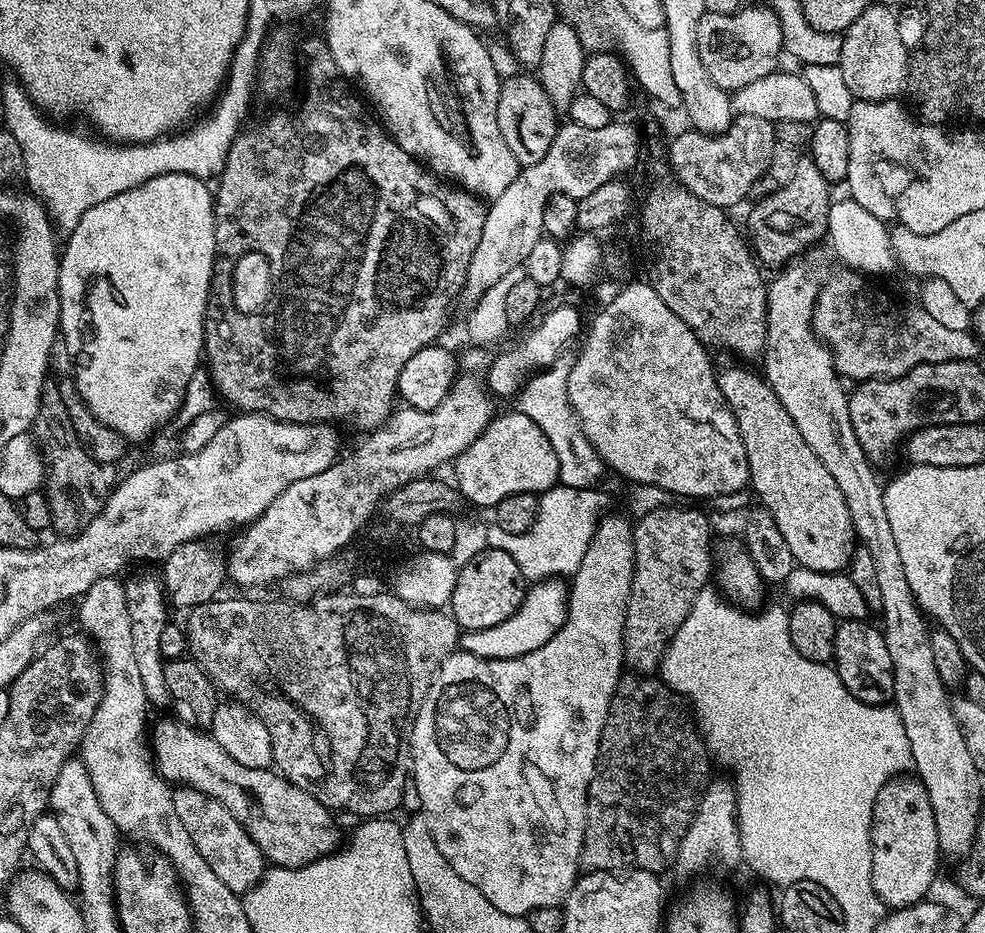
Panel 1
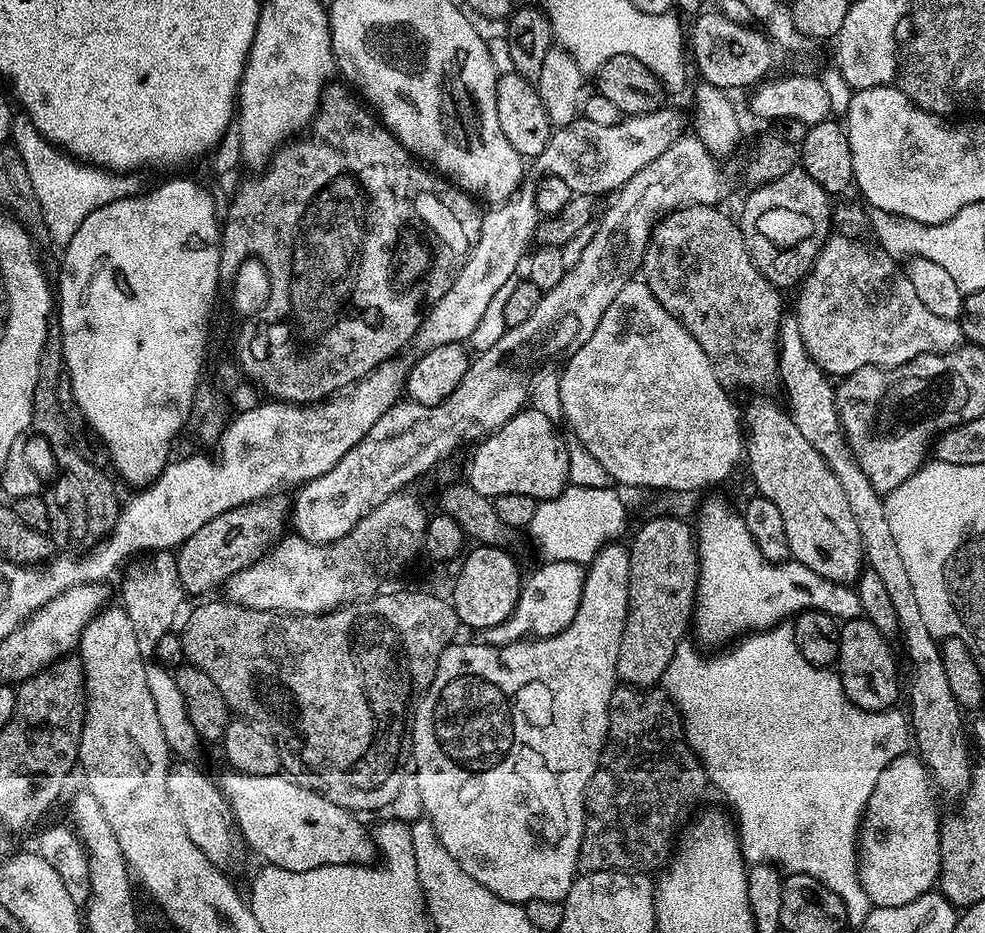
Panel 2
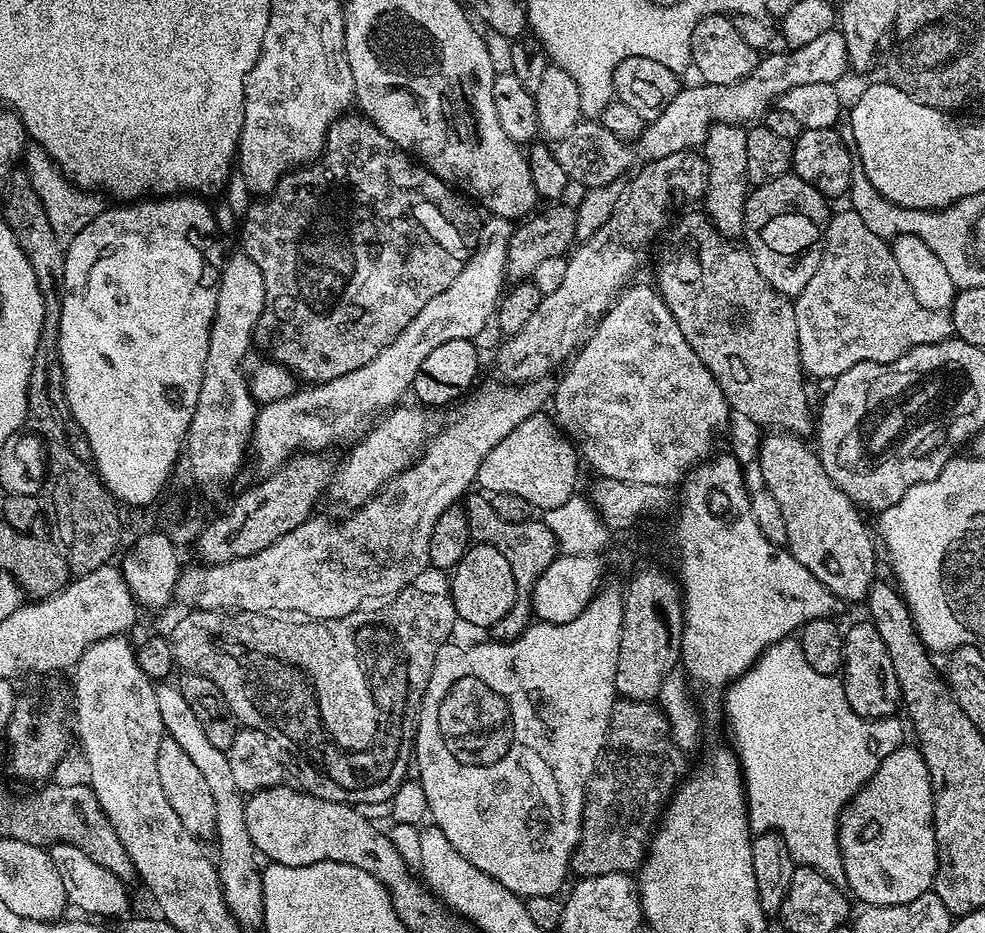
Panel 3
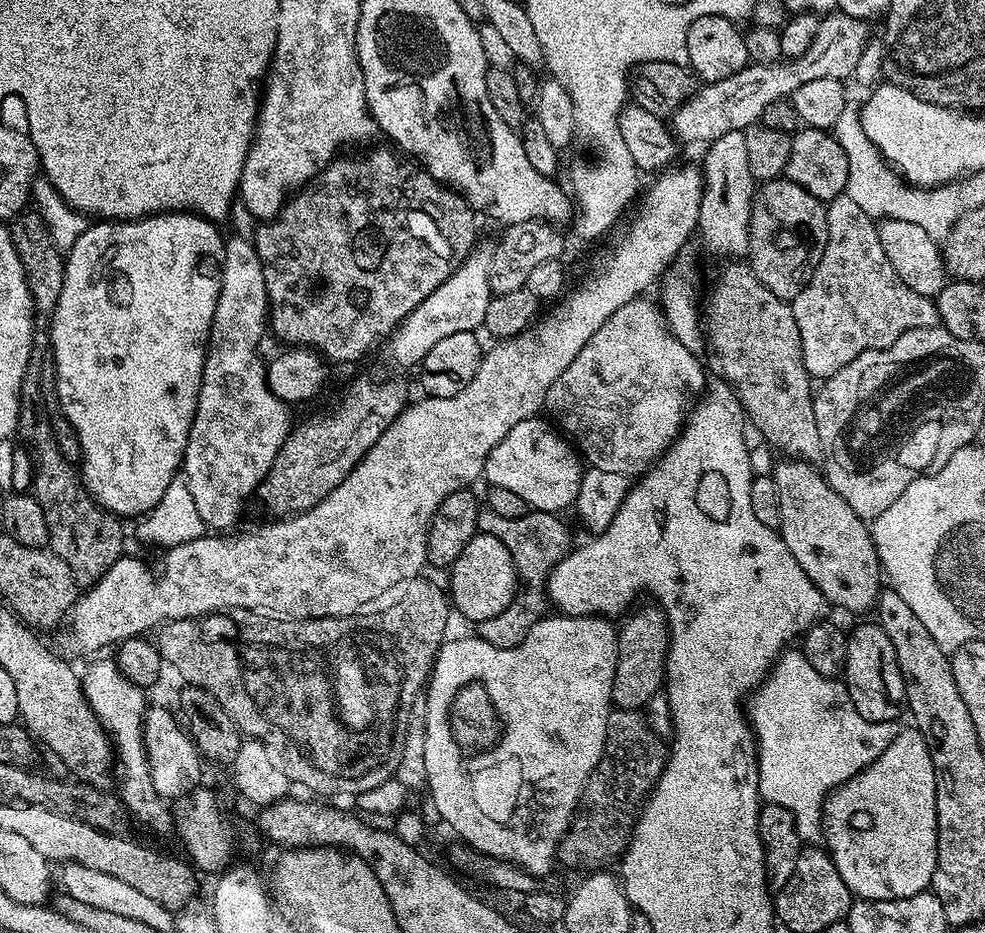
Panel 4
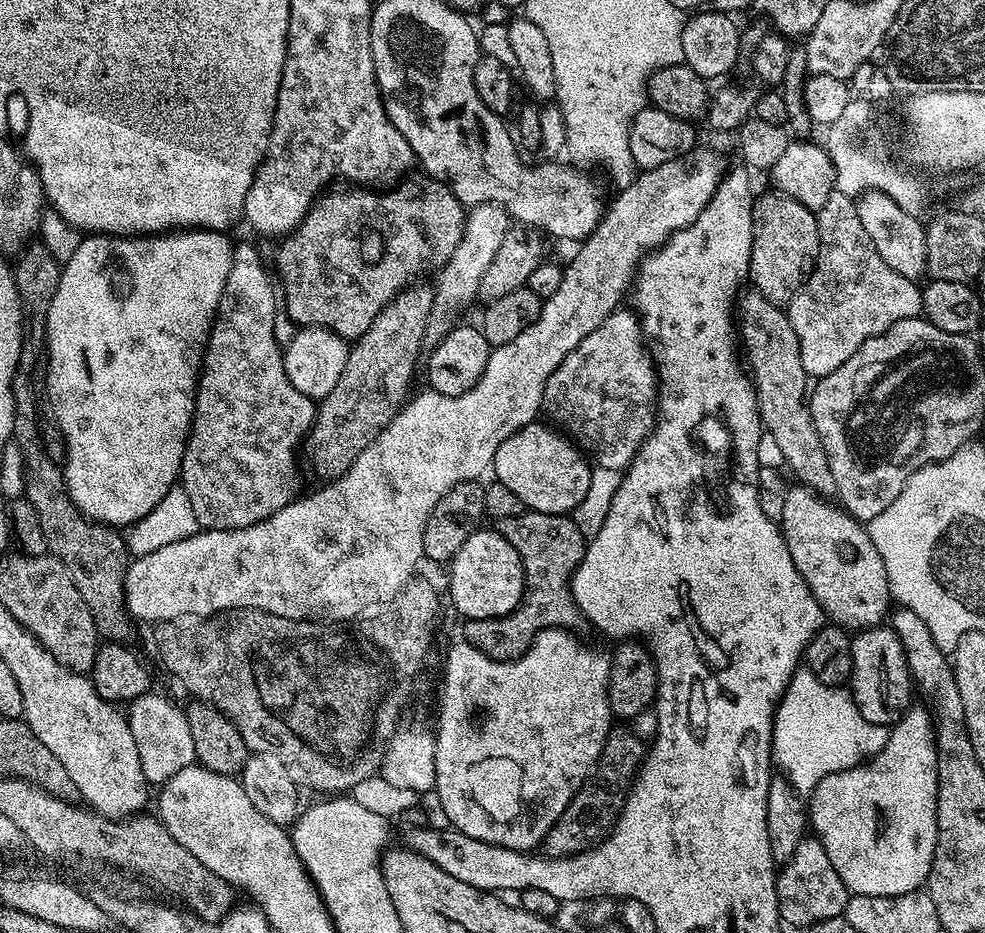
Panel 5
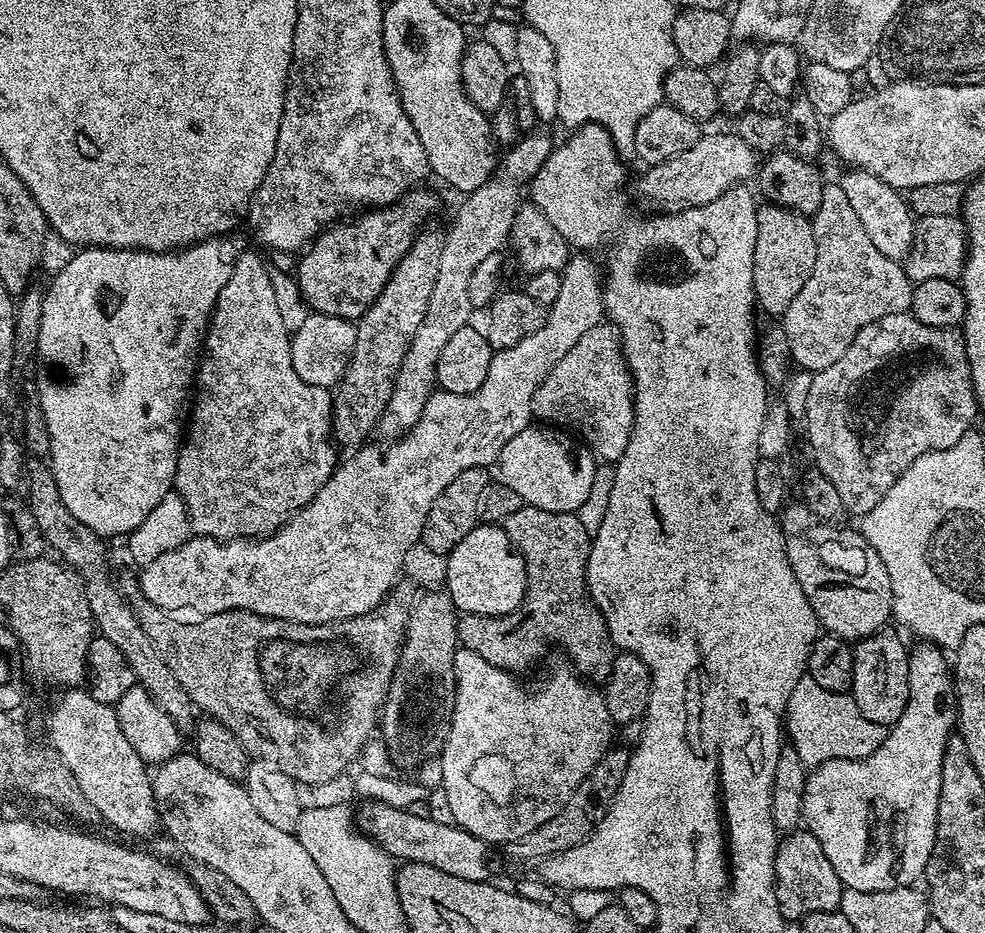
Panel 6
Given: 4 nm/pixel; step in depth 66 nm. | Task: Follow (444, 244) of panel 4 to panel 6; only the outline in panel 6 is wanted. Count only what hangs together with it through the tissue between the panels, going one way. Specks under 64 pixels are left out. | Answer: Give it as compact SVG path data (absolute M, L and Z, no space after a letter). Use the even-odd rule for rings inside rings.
M417 186L387 208L364 210L349 224L337 222L325 228L299 257L300 265L296 268L296 284L308 308L313 313L359 321L378 294L382 294L392 271L410 250L421 231L420 223L435 208L435 194Z

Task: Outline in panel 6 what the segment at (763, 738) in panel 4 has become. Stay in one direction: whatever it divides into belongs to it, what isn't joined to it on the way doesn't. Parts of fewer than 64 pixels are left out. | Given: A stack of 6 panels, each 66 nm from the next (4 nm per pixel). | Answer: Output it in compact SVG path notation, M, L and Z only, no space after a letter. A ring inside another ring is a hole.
M805 674L790 694L786 736L805 766L811 765L811 760L854 760L869 756L883 742L885 735L885 725L864 717L849 693L822 690L812 676Z

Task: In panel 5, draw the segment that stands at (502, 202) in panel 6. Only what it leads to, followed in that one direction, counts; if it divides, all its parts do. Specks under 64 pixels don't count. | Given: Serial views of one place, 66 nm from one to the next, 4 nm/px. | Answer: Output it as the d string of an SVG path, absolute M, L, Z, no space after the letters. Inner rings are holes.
M477 204L467 211L459 242L437 273L438 282L436 281L433 289L430 321L430 336L431 339L433 336L433 341L438 342L445 335L454 315L462 311L472 300L477 299L481 278L490 266L491 259L502 246L502 241L511 226L511 217L499 204Z

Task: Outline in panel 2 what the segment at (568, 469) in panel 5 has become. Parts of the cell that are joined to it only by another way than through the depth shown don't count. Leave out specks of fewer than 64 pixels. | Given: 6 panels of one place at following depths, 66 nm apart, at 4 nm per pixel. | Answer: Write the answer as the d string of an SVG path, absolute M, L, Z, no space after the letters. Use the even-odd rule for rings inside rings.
M528 406L515 412L501 428L489 432L479 441L472 452L472 461L468 464L466 482L478 494L495 498L502 494L530 494L536 501L550 500L558 495L568 483L568 444L562 437L556 436L557 425L537 408Z

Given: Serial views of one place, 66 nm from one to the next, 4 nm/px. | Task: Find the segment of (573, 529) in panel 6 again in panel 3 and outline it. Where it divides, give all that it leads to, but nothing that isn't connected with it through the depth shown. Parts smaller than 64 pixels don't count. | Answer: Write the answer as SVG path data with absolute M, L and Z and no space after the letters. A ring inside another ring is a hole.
M472 490L463 497L462 511L466 518L469 541L478 544L489 544L498 550L498 554L506 557L510 562L510 571L514 574L516 583L516 601L514 606L490 629L491 639L496 642L507 642L518 639L524 633L533 619L532 611L532 588L542 578L546 566L554 562L558 555L558 547L554 534L550 527L544 524L543 519L533 518L526 522L506 522L494 514L494 506L490 506L488 496L483 491Z

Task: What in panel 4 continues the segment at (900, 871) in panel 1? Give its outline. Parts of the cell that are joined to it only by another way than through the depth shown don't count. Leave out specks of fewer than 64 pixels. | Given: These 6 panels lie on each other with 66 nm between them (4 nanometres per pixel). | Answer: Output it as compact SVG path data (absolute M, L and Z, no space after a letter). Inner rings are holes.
M915 727L897 731L873 764L828 793L822 840L853 897L908 899L931 885L936 869L936 779L930 750Z

